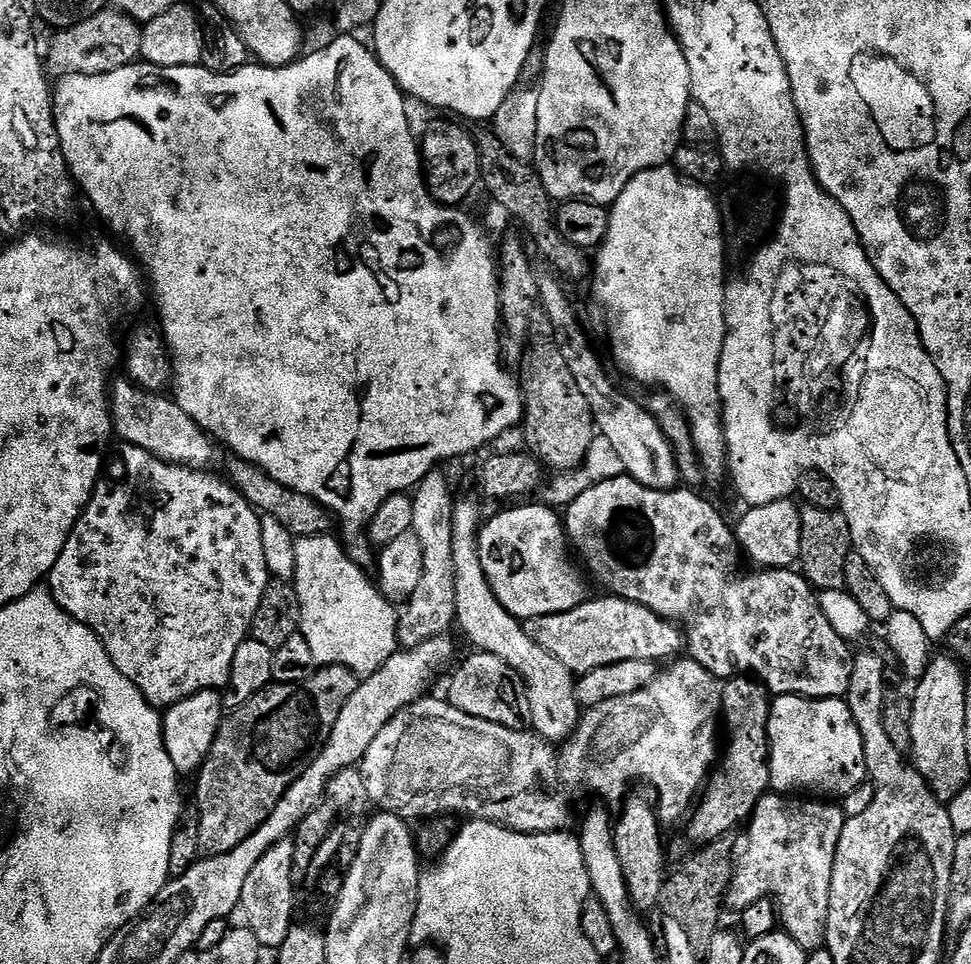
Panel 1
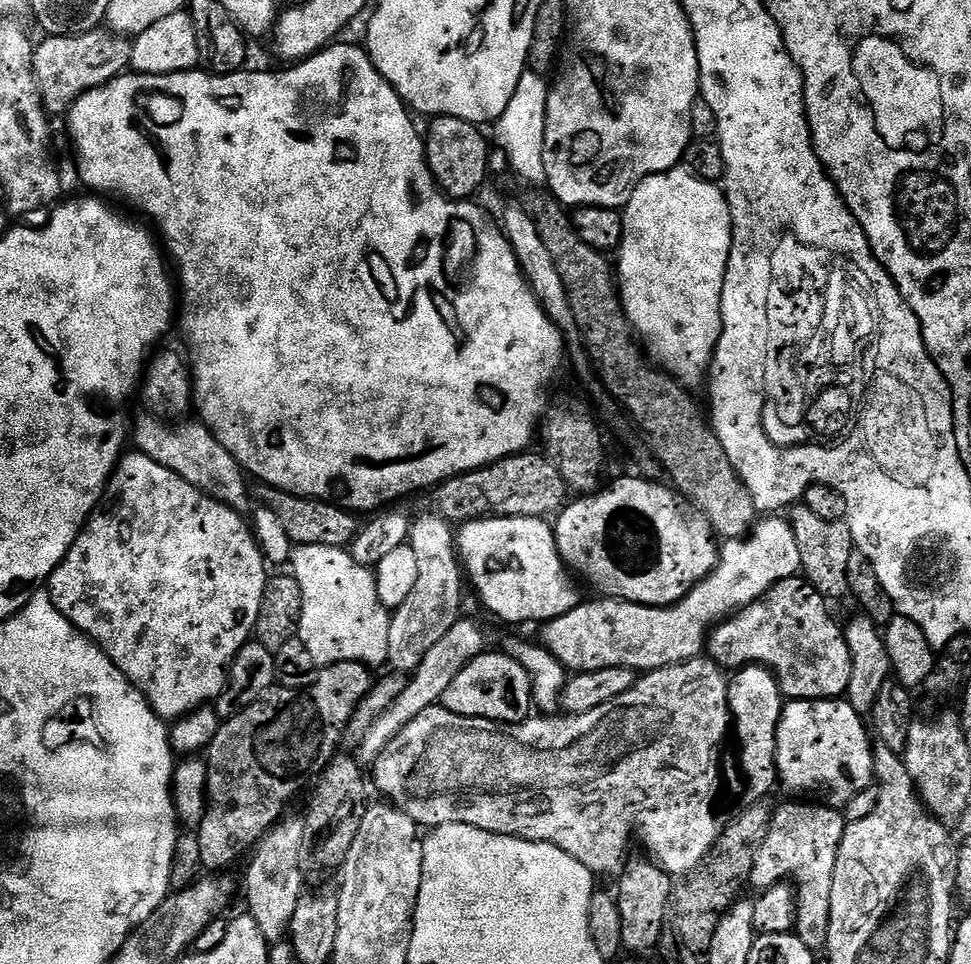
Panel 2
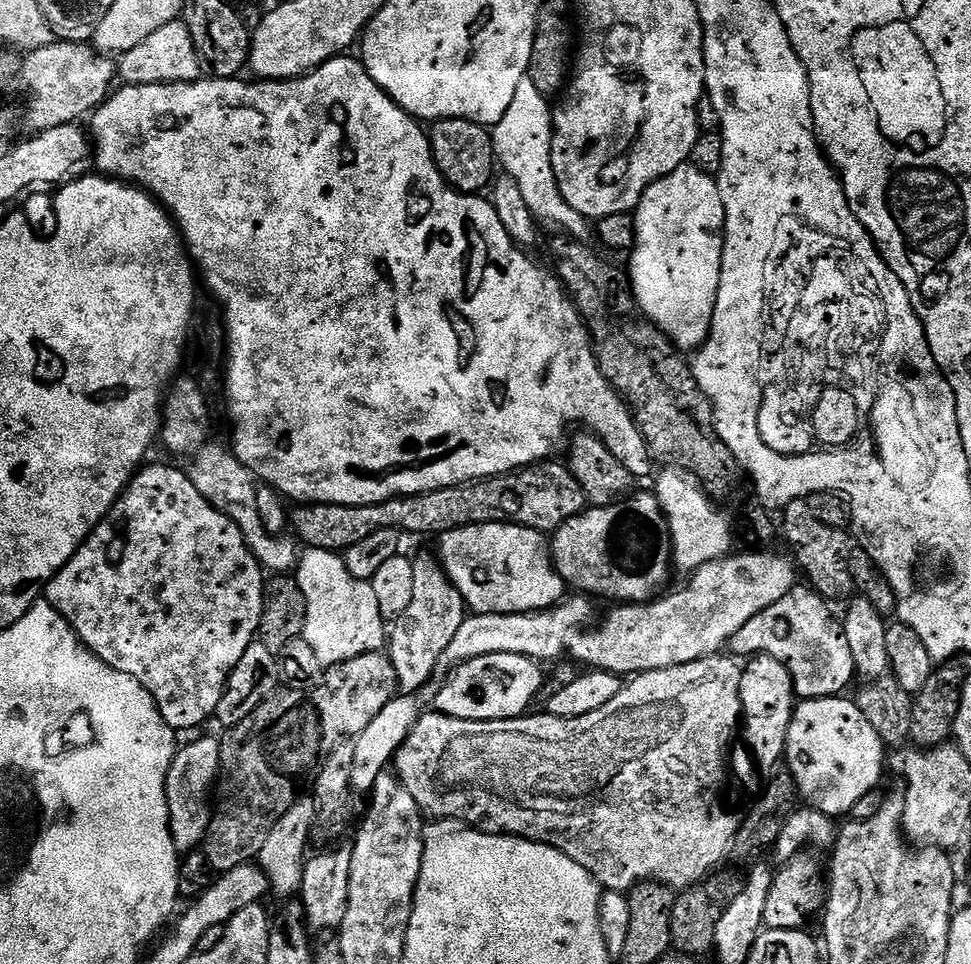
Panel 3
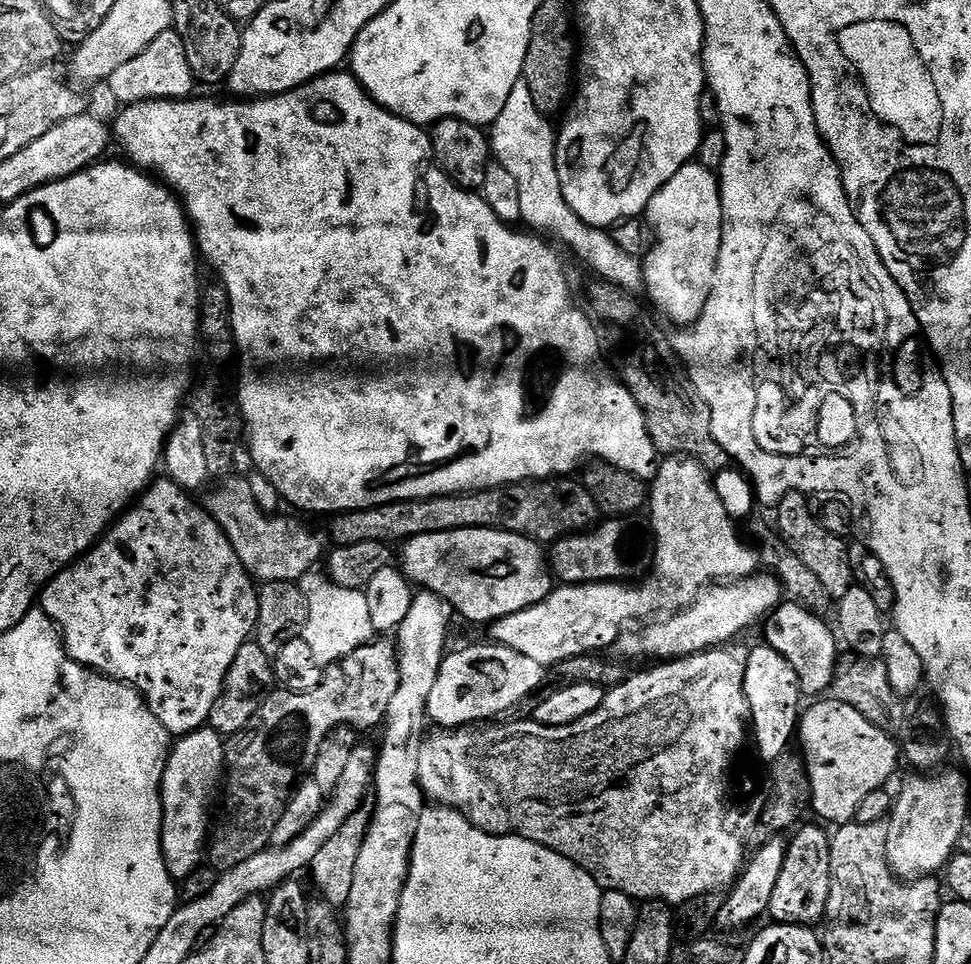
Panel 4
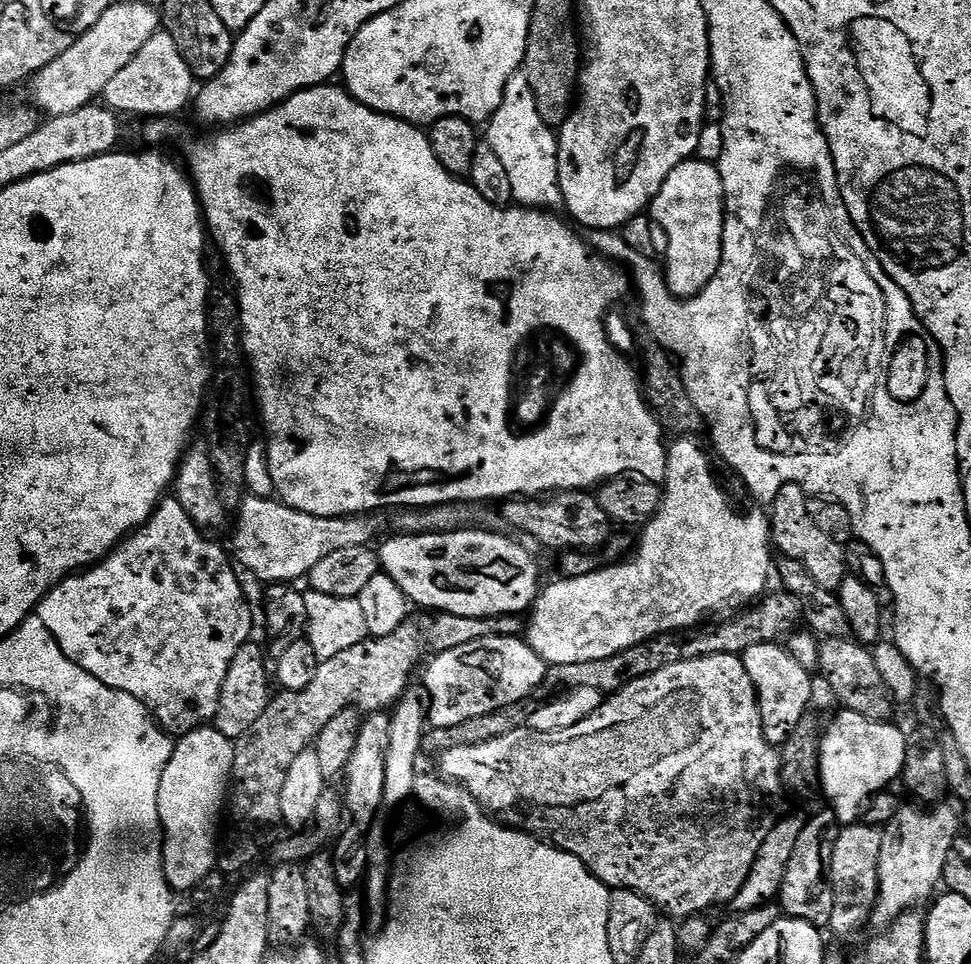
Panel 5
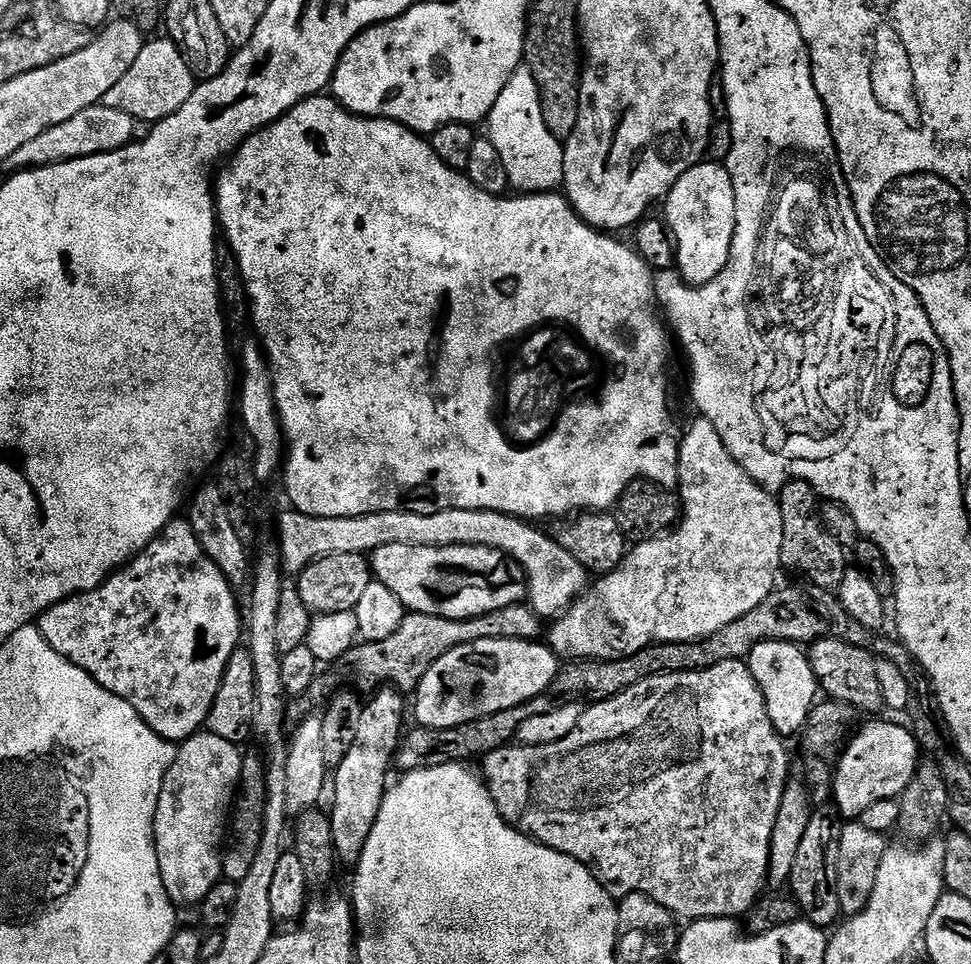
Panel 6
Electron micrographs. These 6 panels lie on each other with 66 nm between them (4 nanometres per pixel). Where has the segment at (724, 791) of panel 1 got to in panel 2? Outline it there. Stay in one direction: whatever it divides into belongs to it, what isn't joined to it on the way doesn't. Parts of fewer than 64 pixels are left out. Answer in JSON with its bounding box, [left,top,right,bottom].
[728,664,786,802]

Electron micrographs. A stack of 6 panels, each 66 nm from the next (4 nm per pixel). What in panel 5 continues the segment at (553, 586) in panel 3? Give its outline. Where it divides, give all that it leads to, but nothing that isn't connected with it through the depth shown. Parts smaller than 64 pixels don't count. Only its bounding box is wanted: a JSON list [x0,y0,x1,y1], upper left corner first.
[378,530,542,618]

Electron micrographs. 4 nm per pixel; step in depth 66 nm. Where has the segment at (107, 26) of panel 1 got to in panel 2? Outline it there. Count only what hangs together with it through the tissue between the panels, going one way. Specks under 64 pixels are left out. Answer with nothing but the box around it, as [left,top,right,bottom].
[32,30,132,113]

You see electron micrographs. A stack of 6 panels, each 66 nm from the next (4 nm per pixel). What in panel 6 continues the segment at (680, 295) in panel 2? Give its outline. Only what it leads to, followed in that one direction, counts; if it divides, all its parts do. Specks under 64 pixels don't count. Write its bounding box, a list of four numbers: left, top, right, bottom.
[662,162,736,286]

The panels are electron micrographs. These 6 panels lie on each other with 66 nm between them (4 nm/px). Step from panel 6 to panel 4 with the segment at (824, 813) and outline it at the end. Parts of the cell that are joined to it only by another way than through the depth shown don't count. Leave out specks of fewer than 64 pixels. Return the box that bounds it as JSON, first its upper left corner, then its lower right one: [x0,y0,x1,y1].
[767,823,832,926]

